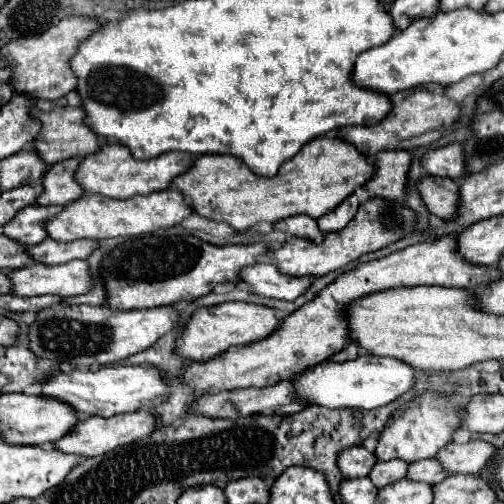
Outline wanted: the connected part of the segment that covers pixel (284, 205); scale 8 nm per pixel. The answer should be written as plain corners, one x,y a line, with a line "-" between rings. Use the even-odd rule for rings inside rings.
315,138
297,152
291,160
281,164
273,178
255,176
239,158
229,154
197,156
189,172
173,180
183,196
191,198
195,214
213,222
225,222
233,230
243,232
255,222
275,224
293,214
307,214
321,218
337,204
341,204
355,188
363,186
373,174
369,158
357,152
349,142
339,138

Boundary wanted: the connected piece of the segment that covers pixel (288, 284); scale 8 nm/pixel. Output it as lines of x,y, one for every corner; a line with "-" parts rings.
253,264
243,268
239,278
249,286
253,294
277,300
295,300
311,286
311,278
285,276
273,264

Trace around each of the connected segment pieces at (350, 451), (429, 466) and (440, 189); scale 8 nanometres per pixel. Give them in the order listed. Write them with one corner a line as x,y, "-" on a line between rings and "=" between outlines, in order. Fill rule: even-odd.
363,446
347,448
339,456
339,470
343,472
345,478
369,476
375,464
377,464
377,458
371,452
367,452
=
419,460
409,464
409,480
417,480
417,482
427,482
427,484
439,484
441,480
445,480
449,476
449,472
445,472
445,468
441,468
441,462
437,460
=
423,176
417,182
417,190
431,214
449,220
457,212
459,184
455,180
447,180
441,176

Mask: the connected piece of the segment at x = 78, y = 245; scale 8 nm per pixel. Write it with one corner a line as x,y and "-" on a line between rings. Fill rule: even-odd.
45,238
41,244
29,246
27,254
41,264
63,264
77,258
87,258
97,248
95,240
73,240
73,242
57,242
51,238

